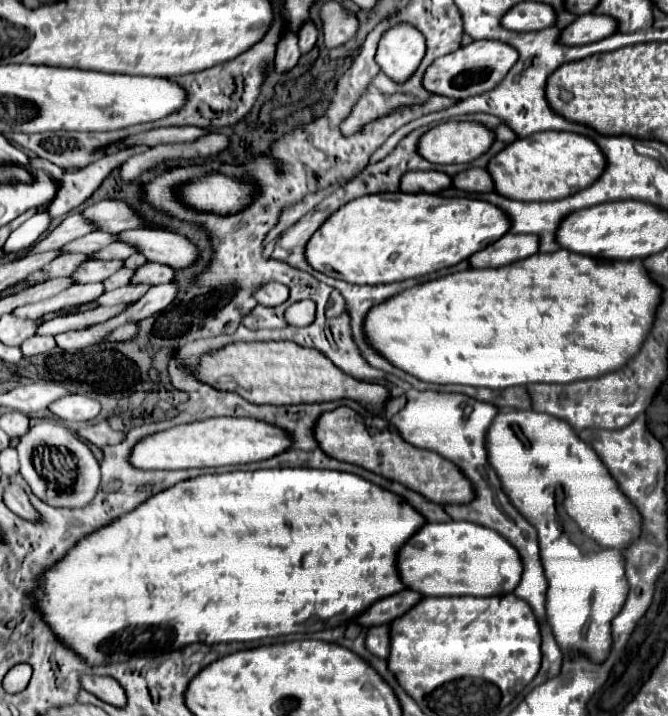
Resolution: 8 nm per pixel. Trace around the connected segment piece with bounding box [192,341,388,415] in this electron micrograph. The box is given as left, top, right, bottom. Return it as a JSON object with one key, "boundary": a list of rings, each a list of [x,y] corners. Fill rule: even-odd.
{"boundary":[[[238,341],[218,351],[200,355],[192,375],[220,391],[232,391],[254,405],[296,405],[334,399],[352,399],[372,415],[380,413],[388,399],[388,389],[364,383],[342,373],[328,357],[316,349],[300,347],[292,341]]]}

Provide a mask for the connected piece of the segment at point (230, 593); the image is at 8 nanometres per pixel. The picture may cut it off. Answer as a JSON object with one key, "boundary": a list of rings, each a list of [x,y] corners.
{"boundary":[[[258,469],[200,475],[152,495],[132,513],[124,513],[124,517],[118,517],[116,521],[112,521],[112,525],[104,525],[104,529],[98,529],[96,533],[92,533],[92,537],[84,537],[84,541],[78,541],[60,561],[56,561],[56,565],[52,565],[50,571],[46,569],[36,579],[36,589],[30,591],[30,597],[34,597],[34,609],[40,613],[40,617],[44,617],[44,623],[52,629],[54,637],[90,667],[122,663],[132,659],[132,655],[150,657],[158,653],[168,653],[196,641],[214,645],[230,641],[258,641],[264,637],[280,637],[292,633],[314,633],[328,627],[346,625],[378,599],[404,589],[404,583],[396,575],[394,557],[396,551],[422,525],[424,517],[398,495],[380,489],[378,485],[372,485],[352,473],[326,469]]]}

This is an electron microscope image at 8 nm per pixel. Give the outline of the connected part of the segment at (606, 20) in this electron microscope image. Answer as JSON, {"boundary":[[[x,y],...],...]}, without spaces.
{"boundary":[[[588,13],[580,15],[574,23],[560,31],[560,45],[588,45],[616,33],[616,21],[612,17]]]}

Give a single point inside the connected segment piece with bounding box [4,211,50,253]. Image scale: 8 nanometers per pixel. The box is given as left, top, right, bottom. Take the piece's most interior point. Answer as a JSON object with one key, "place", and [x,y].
{"place":[30,231]}

